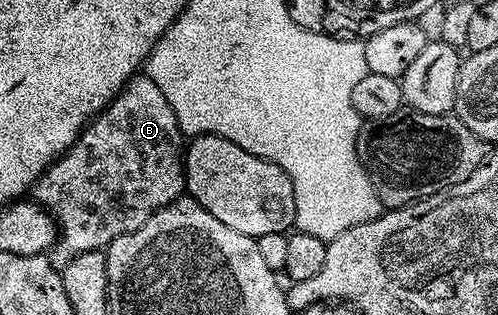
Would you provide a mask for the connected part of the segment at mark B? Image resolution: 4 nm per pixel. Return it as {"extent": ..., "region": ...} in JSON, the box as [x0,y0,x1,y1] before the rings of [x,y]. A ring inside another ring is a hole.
{"extent":[33,74,187,266],"region":[[[136,74],[118,92],[113,103],[103,109],[86,128],[65,155],[54,160],[37,178],[33,189],[34,203],[55,217],[57,239],[49,255],[56,266],[68,264],[77,254],[106,249],[119,236],[128,236],[157,210],[169,206],[184,195],[187,176],[183,172],[185,137],[177,126],[173,106],[161,94],[157,82],[145,74]]]}

